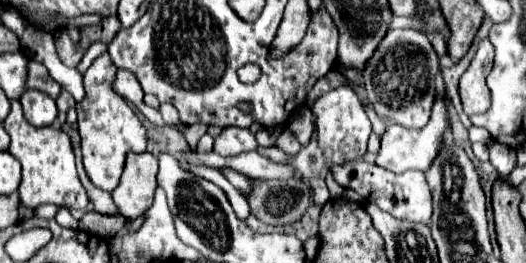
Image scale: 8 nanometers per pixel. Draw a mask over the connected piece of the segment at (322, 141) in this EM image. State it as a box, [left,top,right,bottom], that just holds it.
[258,86,372,204]

